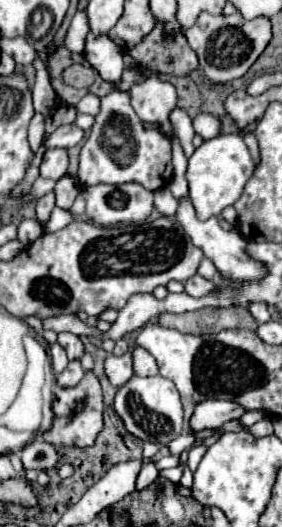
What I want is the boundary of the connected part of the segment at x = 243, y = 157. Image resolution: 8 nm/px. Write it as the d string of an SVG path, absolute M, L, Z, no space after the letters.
M220 135L210 141L204 141L194 155L188 159L188 187L190 187L190 201L196 209L198 219L210 219L222 213L228 205L234 205L248 179L254 173L254 161L248 153L248 147L240 135Z

